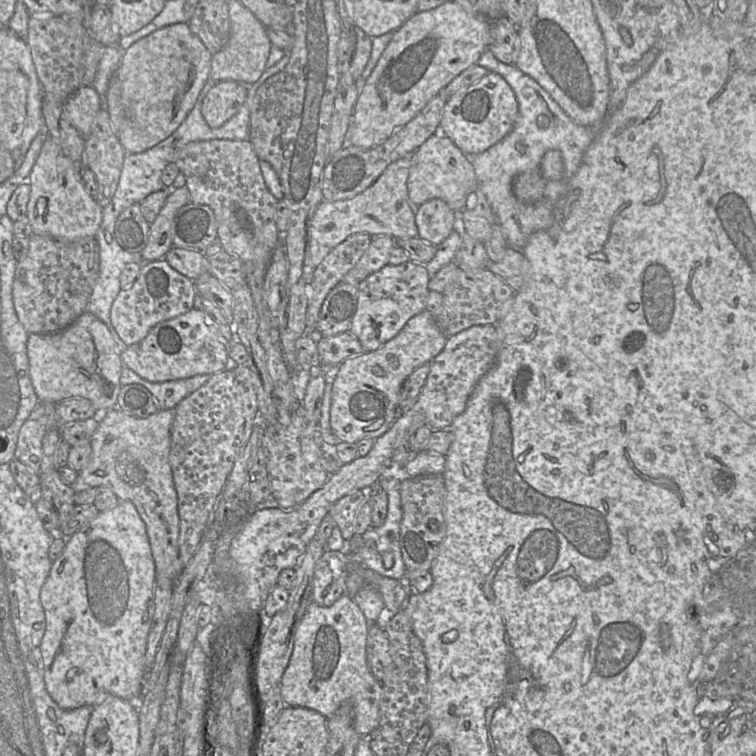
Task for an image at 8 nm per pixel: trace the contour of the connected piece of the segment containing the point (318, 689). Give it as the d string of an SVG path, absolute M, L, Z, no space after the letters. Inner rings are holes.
M343 595L329 607L321 607L315 603L310 603L304 615L297 622L294 628L293 651L288 666L285 669L280 682L281 695L284 703L286 704L286 707L307 708L320 713L325 718L329 718L343 703L349 703L352 706L353 710L353 726L356 733L360 737L370 734L378 725L379 707L382 696L382 685L379 681L375 679L367 664L366 644L369 632L369 625L370 623L367 621L367 619L365 618L357 604L353 601L351 596Z

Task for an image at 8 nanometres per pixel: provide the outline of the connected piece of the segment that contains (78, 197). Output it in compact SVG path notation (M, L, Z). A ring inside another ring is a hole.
M48 137L42 145L27 181L31 190L26 215L34 234L65 242L96 236L102 222L102 207L85 191L81 168L64 155L52 138Z

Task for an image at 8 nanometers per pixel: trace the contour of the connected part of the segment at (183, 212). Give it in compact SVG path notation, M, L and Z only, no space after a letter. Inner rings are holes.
M189 202L182 206L173 222L174 247L204 252L217 239L217 223L212 209Z

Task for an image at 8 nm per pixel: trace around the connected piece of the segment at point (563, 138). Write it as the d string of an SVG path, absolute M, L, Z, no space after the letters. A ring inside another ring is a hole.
M489 48L483 52L477 64L489 72L501 75L507 81L518 102L518 116L512 131L502 140L484 152L466 156L474 167L478 187L486 196L507 245L522 250L534 232L552 224L554 205L565 194L568 181L577 172L600 126L587 127L575 123L534 79L523 73L515 64L509 65L499 61ZM543 115L553 120L550 127L543 128L538 124L538 119ZM549 150L561 152L564 163L562 179L546 181L544 197L539 202L531 204L519 202L512 190L513 179L525 171L539 171L541 160Z

